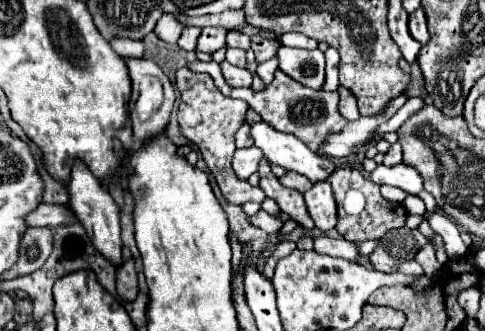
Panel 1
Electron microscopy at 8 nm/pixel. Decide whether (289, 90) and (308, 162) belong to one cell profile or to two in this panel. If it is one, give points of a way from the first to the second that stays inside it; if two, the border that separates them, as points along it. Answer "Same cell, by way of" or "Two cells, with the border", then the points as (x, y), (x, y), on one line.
Two cells, with the border (262, 120), (279, 131), (295, 135), (311, 151), (319, 152)

